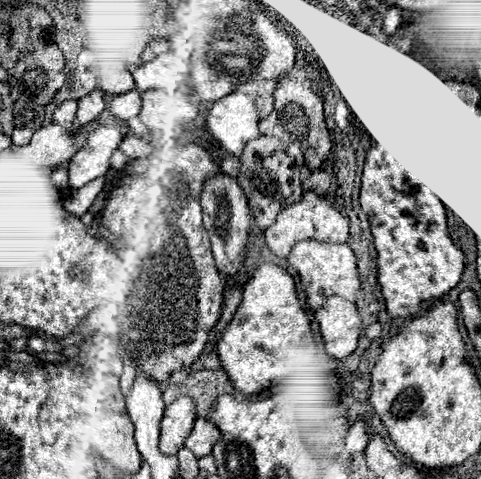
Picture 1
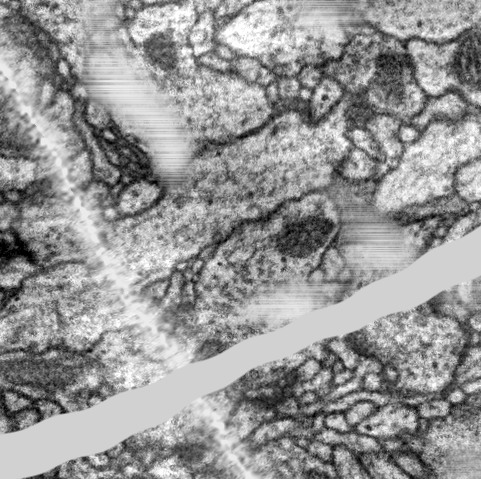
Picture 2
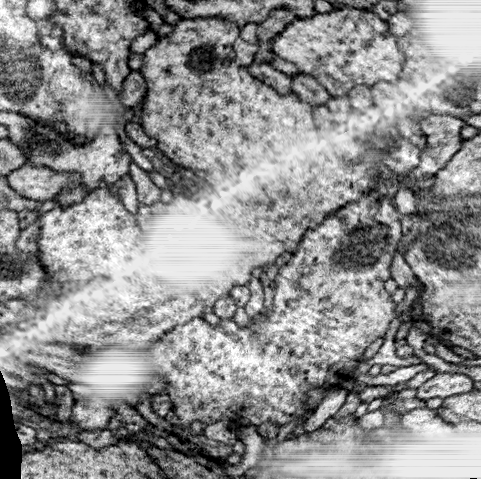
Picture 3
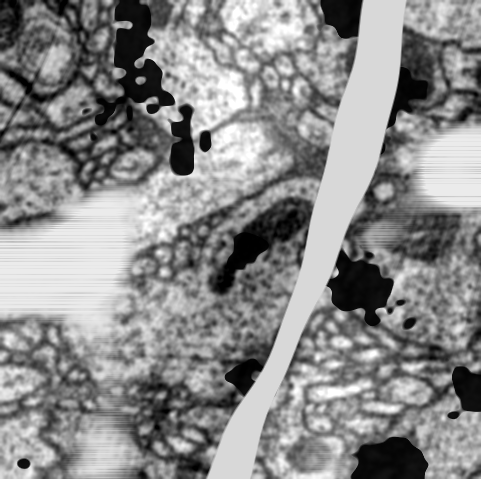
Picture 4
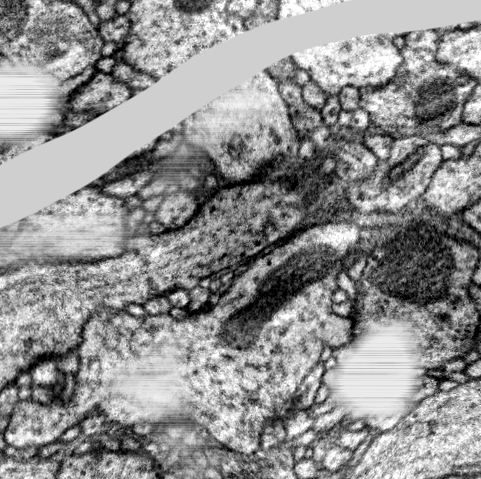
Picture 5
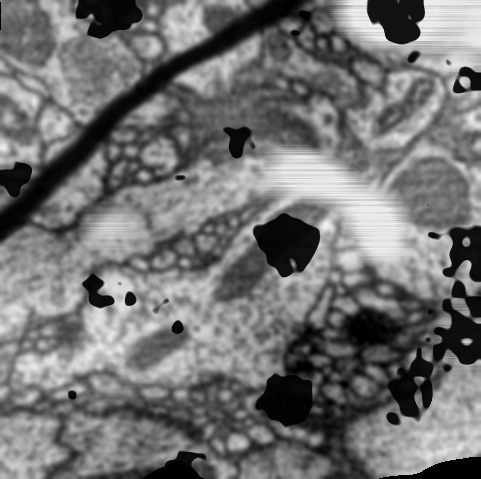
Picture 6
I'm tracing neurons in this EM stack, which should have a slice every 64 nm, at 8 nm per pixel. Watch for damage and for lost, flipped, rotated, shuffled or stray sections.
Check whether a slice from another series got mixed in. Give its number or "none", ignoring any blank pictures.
1

